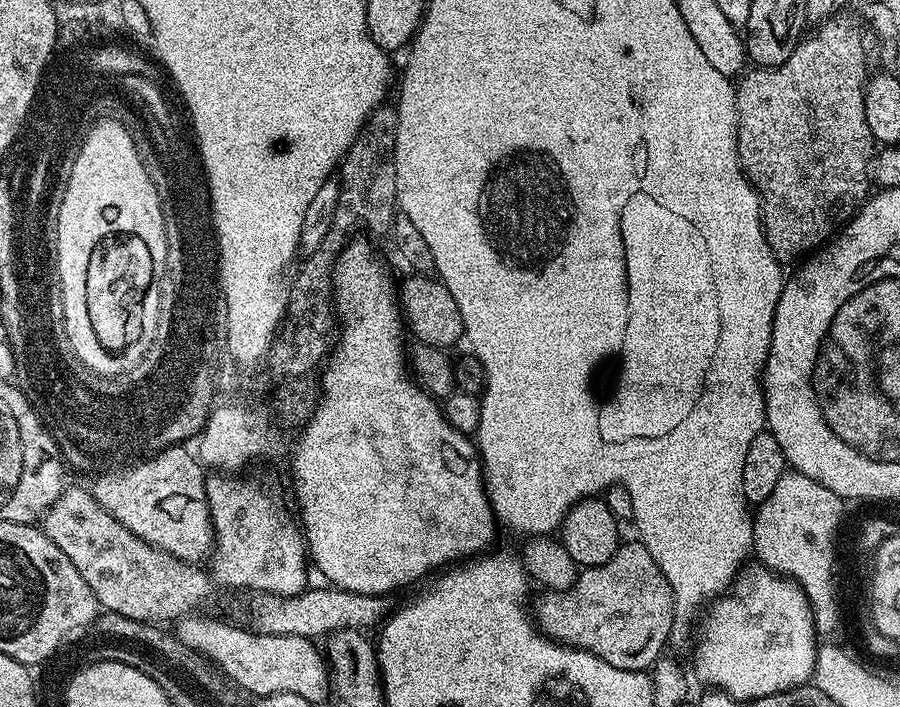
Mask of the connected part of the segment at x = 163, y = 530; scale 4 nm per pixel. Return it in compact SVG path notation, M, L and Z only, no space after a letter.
M165 452L159 460L135 472L124 473L124 476L113 475L108 481L100 478L98 494L100 498L105 497L111 486L114 500L105 499L103 506L126 530L174 558L199 565L200 560L209 559L214 547L205 479L206 474L198 472L184 452Z

